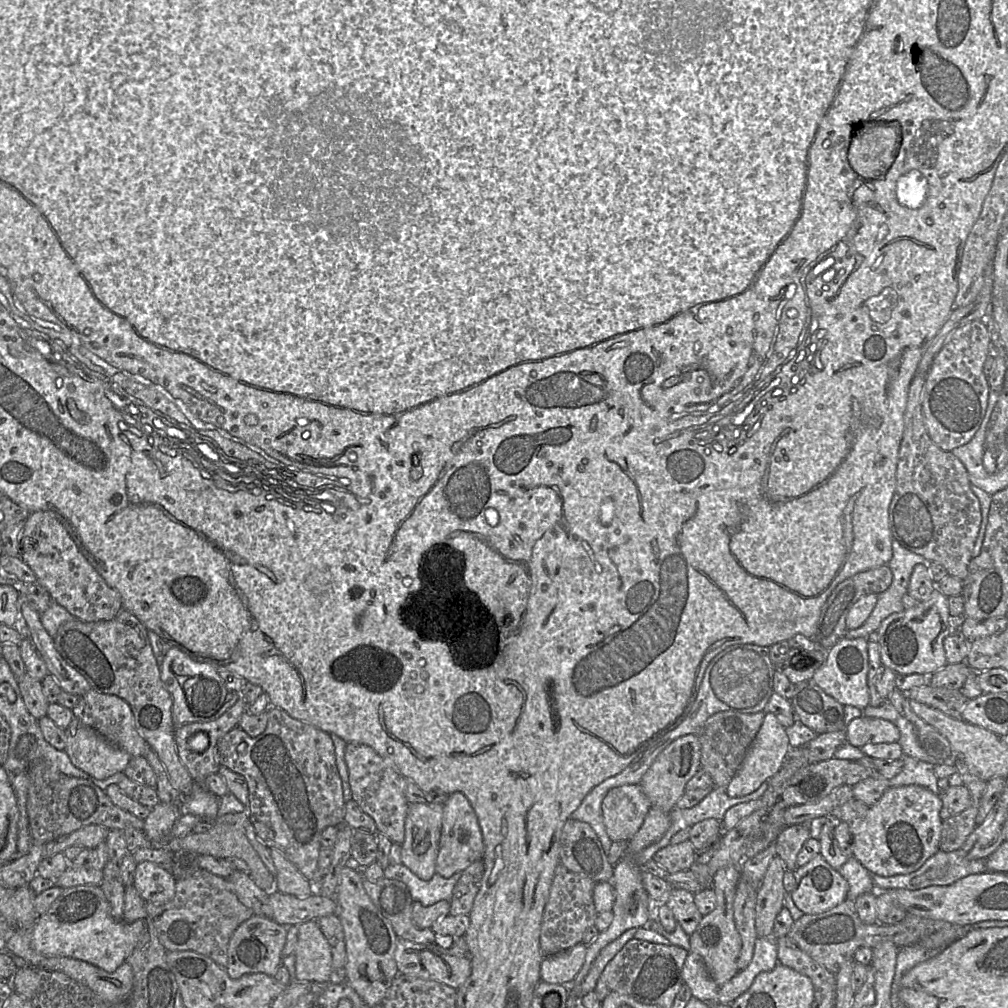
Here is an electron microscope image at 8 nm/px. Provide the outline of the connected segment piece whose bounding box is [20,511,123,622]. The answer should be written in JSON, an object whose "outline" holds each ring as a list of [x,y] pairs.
{"outline":[[[30,512],[21,532],[20,558],[31,568],[37,583],[73,617],[85,621],[108,621],[123,608],[118,592],[88,562],[64,525],[51,512]]]}

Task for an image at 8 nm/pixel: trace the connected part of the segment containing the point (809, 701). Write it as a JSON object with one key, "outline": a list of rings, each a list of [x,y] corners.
{"outline":[[[812,679],[796,684],[796,692],[790,700],[796,721],[801,721],[815,733],[844,731],[847,724],[844,720],[844,706],[826,694]]]}

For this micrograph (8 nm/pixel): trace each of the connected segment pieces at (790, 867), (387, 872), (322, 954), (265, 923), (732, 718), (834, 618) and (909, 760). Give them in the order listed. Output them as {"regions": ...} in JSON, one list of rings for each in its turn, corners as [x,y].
{"regions":[[[[809,822],[786,827],[775,841],[777,856],[785,863],[786,871],[794,871],[797,855],[804,843],[811,838]]],[[[403,864],[389,865],[384,869],[384,878],[405,883],[412,899],[423,906],[430,906],[441,900],[450,901],[461,874],[457,872],[449,878],[444,878],[435,873],[431,879],[422,880]]],[[[316,920],[298,926],[298,941],[293,954],[296,980],[313,984],[325,984],[329,981],[331,948]]],[[[257,914],[240,924],[232,934],[228,945],[226,971],[229,977],[239,979],[245,974],[253,973],[264,973],[274,976],[282,963],[287,931],[287,926]]],[[[718,712],[707,719],[698,733],[701,744],[700,767],[713,779],[715,787],[726,792],[727,787],[741,766],[749,747],[760,730],[765,712]]],[[[888,565],[880,566],[865,572],[860,572],[836,586],[824,604],[815,641],[822,650],[831,649],[837,642],[845,638],[847,634],[846,619],[851,607],[863,596],[868,594],[881,594],[885,592],[892,583],[893,575]]],[[[903,756],[903,767],[896,776],[889,780],[889,787],[918,785],[939,794],[934,766],[910,756]]]]}

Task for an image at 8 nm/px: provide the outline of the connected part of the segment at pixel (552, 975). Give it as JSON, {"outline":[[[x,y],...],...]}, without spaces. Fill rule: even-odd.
{"outline":[[[580,942],[560,953],[544,957],[540,966],[542,981],[564,984],[572,981],[585,961],[587,945]]]}

